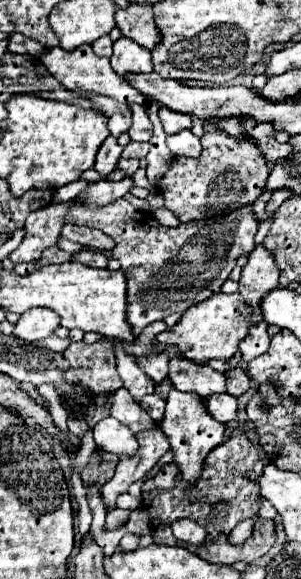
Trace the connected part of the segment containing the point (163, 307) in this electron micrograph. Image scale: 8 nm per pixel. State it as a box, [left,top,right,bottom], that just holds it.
[65,199,257,337]

